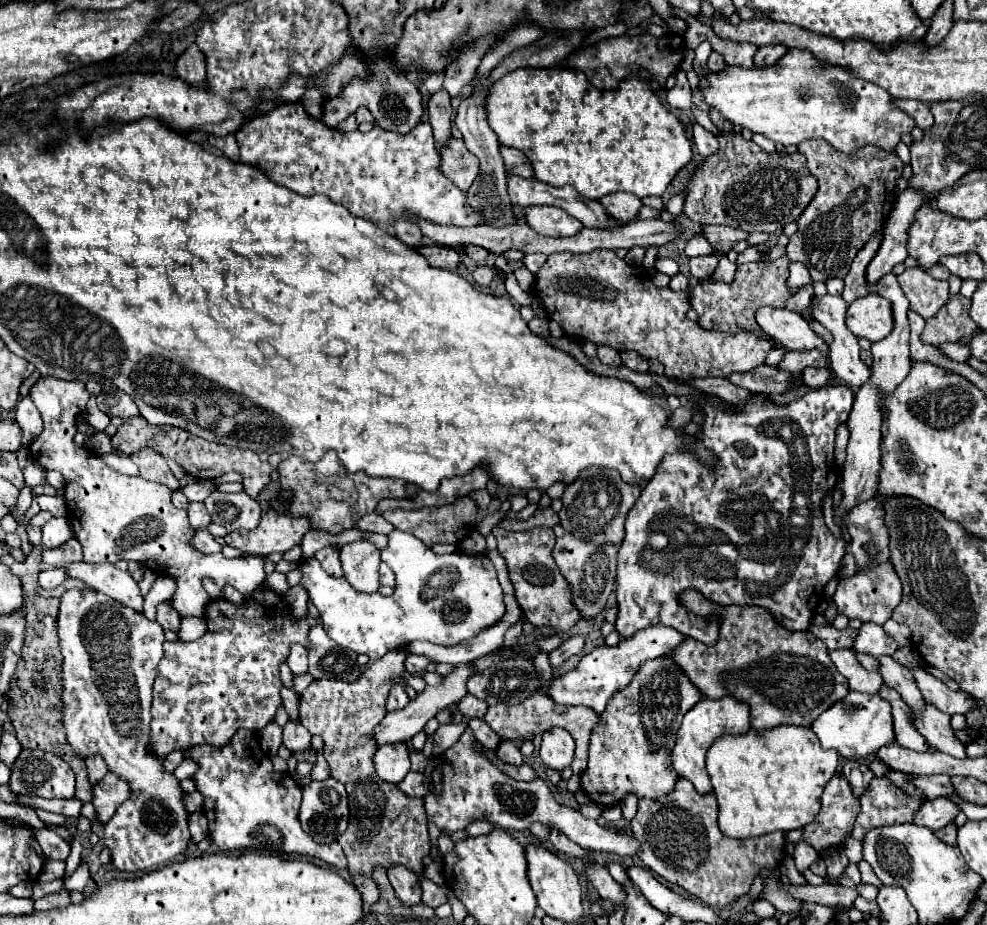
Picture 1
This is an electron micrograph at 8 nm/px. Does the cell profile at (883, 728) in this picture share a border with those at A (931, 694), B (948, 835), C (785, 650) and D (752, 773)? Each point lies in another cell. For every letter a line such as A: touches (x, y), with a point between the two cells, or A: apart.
A: apart
B: apart
C: touches (829, 707)
D: touches (822, 746)

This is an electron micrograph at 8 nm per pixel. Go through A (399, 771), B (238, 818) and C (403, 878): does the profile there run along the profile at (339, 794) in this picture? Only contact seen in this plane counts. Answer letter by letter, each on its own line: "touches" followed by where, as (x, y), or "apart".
A: apart
B: touches (302, 827)
C: apart

